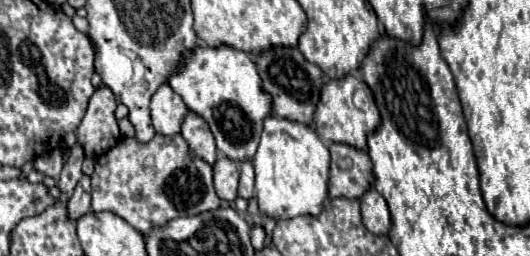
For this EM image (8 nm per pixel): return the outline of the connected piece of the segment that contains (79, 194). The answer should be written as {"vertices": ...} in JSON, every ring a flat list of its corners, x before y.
{"vertices":[[90,176,80,178,66,208,68,208,68,218,72,222,76,222,78,218,82,218,84,214,90,212]]}

